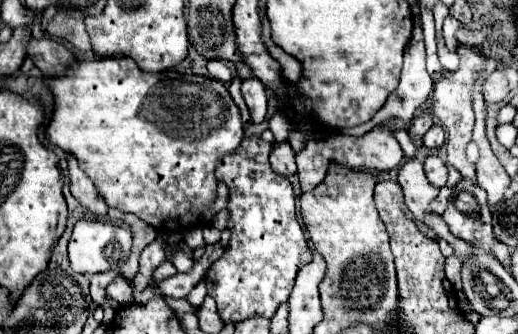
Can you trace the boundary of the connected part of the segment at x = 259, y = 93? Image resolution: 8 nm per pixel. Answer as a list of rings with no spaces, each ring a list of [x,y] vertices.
[[[246,79],[246,81],[242,81],[240,91],[242,91],[242,97],[248,105],[252,123],[262,123],[266,117],[266,105],[268,105],[264,85],[258,79]]]

